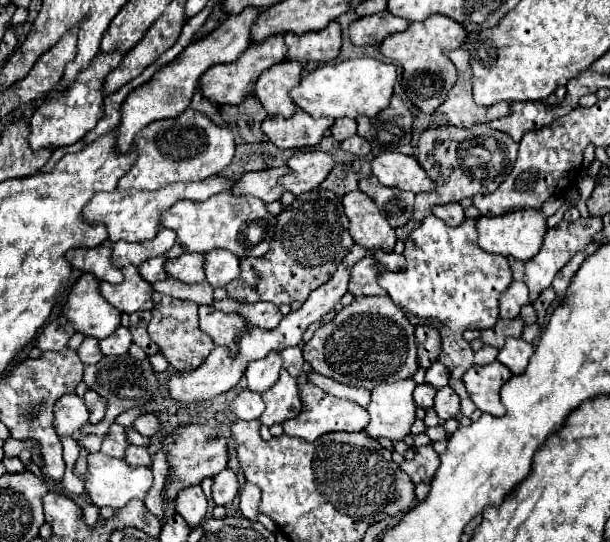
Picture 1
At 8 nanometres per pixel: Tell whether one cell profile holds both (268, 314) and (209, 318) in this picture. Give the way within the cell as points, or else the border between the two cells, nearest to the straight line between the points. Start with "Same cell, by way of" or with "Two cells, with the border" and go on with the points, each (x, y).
Two cells, with the border (213, 305), (213, 308), (217, 309), (217, 311), (223, 311), (223, 313), (239, 313), (240, 315), (243, 315), (243, 317), (246, 318), (247, 328)

